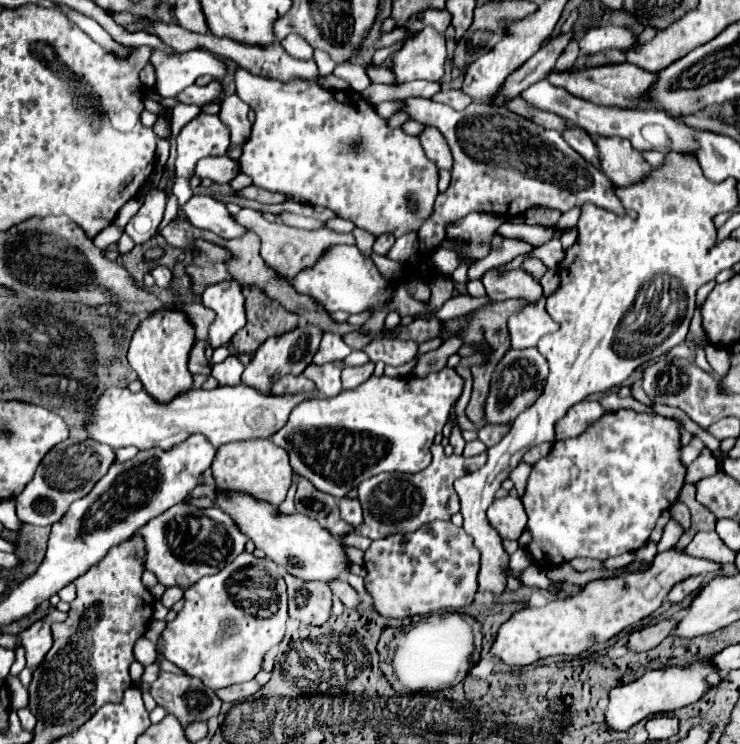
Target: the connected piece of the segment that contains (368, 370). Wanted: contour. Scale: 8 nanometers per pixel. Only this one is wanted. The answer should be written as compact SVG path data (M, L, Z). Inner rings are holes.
M368 362L364 366L350 366L342 370L342 388L356 388L364 380L368 380L374 372L374 362Z

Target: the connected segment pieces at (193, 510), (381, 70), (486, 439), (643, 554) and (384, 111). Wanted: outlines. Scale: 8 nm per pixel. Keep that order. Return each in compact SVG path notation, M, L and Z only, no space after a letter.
M176 504L162 516L150 520L150 524L140 528L138 534L146 540L146 568L156 574L160 584L180 586L182 590L230 564L230 560L244 552L244 544L248 540L224 510L216 506L182 508L182 504Z
M370 66L368 68L368 74L370 74L370 80L372 82L380 82L380 84L390 84L394 82L394 72L388 68L388 66Z
M486 424L478 430L478 438L490 448L494 444L498 444L502 440L502 436L506 436L506 430L510 430L512 424Z
M648 540L640 550L636 550L636 558L638 560L650 562L654 556L656 556L656 542L652 542L652 540Z
M402 101L384 102L384 104L378 104L376 106L376 112L382 116L382 118L390 118L394 112L398 112L402 108Z

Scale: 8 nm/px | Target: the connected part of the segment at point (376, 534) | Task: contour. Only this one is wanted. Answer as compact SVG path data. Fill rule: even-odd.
M442 444L432 446L432 464L416 474L384 472L364 480L358 486L358 498L364 508L364 524L368 528L368 538L380 540L398 532L416 532L420 526L432 520L450 520L452 514L460 512L460 500L456 500L454 480L478 470L486 464L486 454L464 458L446 456Z

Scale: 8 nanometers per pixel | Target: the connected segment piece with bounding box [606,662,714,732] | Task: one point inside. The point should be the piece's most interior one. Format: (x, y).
(658, 691)

